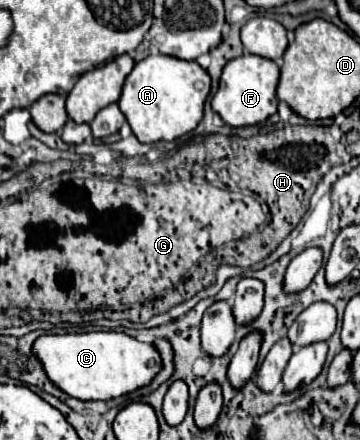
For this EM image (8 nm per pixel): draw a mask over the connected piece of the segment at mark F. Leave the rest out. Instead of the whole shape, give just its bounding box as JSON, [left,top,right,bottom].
[211,52,279,126]

